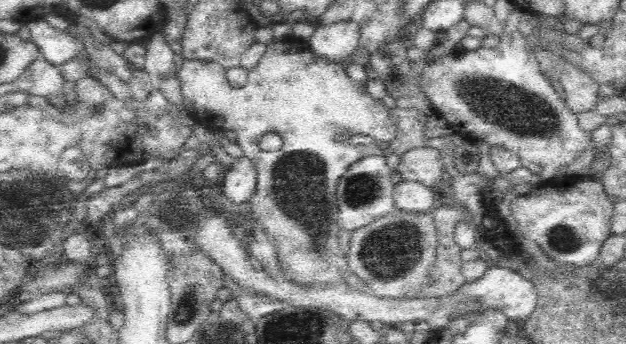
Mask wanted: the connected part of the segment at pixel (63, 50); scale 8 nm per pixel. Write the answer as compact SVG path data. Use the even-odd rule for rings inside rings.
M44 16L29 20L26 24L30 30L31 41L40 51L40 57L50 64L63 65L79 54L86 58L82 41L72 37L68 31L59 31L52 27Z

